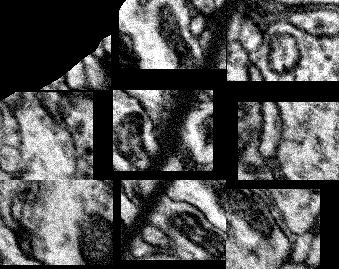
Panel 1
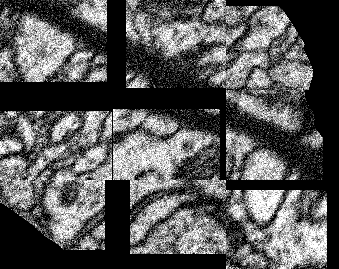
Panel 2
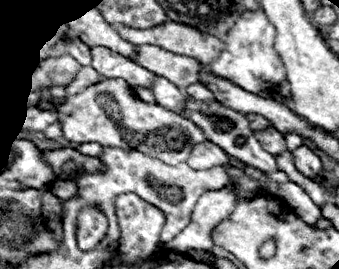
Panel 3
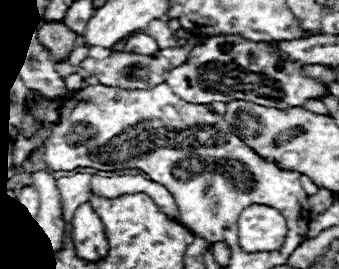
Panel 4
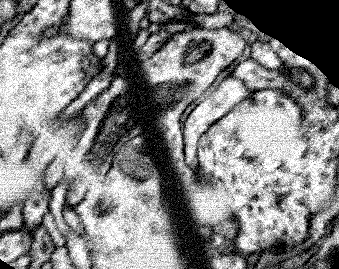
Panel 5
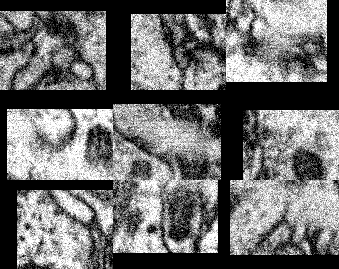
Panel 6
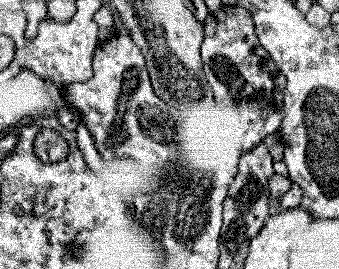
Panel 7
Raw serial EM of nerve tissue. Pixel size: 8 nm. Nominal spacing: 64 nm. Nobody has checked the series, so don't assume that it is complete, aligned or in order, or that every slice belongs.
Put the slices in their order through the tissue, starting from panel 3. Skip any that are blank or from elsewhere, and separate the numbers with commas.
3, 2, 5, 4, 6, 1, 7

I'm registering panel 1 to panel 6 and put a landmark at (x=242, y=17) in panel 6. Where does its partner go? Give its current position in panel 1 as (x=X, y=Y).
(x=14, y=134)

